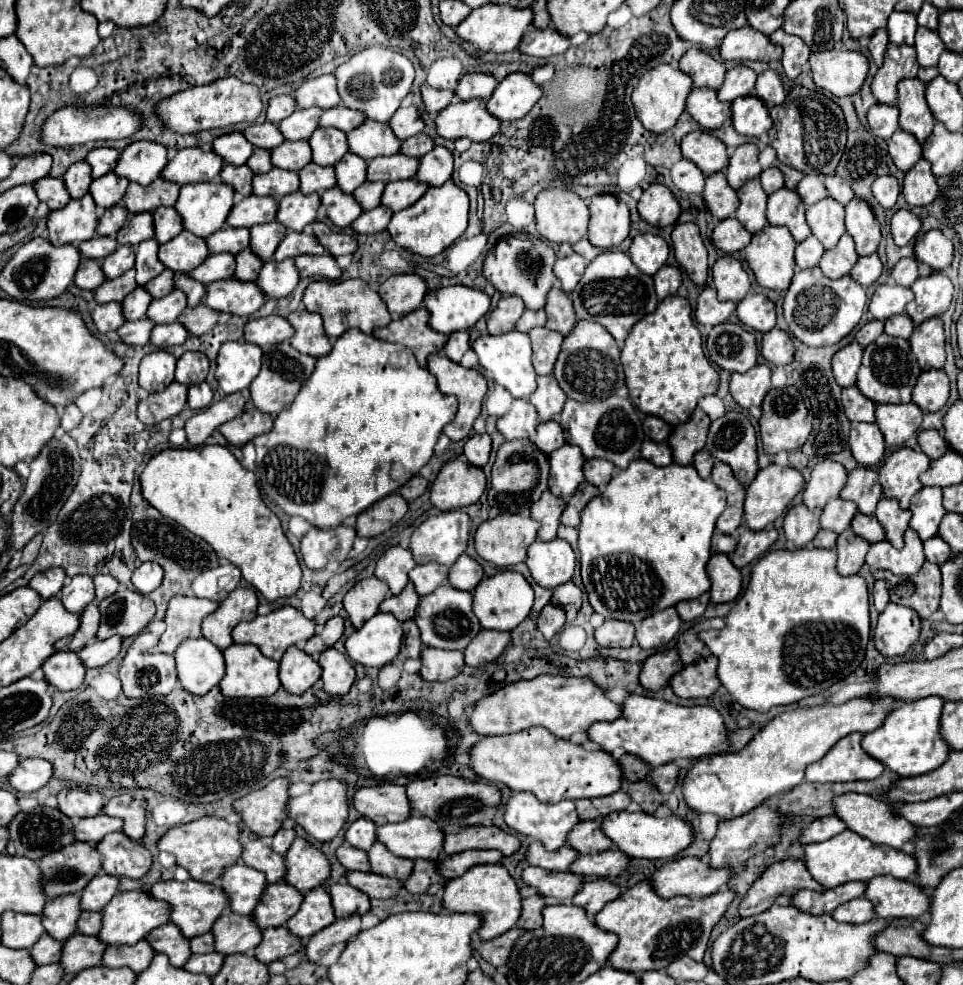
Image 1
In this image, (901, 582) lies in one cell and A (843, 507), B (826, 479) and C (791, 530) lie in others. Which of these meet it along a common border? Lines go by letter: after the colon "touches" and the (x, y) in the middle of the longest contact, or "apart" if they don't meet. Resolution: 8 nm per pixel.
A: apart
B: apart
C: apart

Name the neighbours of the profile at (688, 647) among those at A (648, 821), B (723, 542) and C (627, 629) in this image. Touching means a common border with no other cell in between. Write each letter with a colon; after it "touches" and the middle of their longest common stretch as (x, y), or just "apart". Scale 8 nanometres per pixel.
A: apart
B: apart
C: apart

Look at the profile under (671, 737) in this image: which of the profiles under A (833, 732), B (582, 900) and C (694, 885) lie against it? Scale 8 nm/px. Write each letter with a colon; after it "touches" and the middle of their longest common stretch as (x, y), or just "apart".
A: touches (712, 754)
B: apart
C: apart

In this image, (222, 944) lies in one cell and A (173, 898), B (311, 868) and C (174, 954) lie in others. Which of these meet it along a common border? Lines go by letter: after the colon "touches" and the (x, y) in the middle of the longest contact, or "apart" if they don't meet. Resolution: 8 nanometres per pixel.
A: touches (217, 918)
B: apart
C: apart

